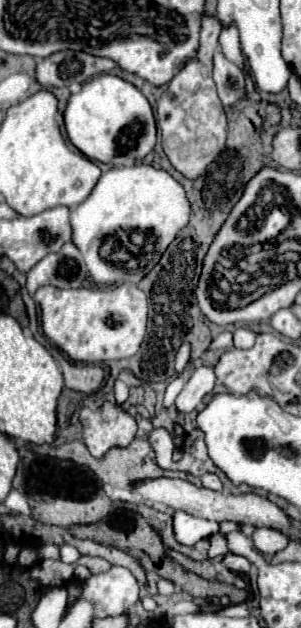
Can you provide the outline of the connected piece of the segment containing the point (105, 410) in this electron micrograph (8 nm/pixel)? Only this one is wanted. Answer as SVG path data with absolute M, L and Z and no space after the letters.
M105 402L97 412L83 408L83 440L93 458L103 458L111 448L127 448L137 432L135 418Z

